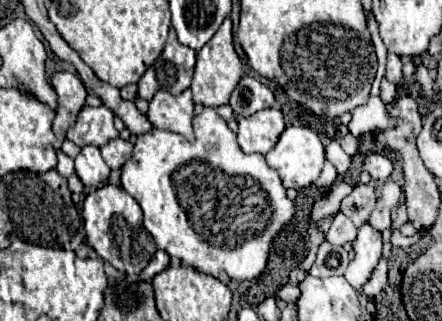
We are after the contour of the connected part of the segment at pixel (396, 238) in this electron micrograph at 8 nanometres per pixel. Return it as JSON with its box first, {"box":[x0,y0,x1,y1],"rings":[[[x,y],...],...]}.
{"box":[390,229,424,248],"rings":[[[396,229],[392,233],[390,242],[393,247],[407,248],[418,242],[423,237],[423,235],[424,233],[422,231],[419,231],[416,232],[414,236],[405,237],[401,234],[399,229]]]}

